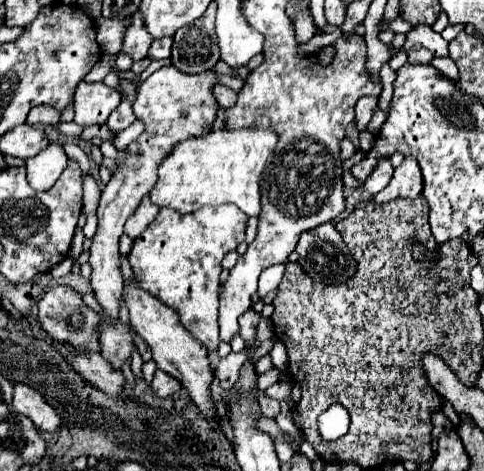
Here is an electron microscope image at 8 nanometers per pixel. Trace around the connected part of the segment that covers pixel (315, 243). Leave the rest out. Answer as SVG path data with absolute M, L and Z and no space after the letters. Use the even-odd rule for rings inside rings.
M323 223L301 235L297 249L299 265L319 283L345 283L355 275L355 259L333 223Z

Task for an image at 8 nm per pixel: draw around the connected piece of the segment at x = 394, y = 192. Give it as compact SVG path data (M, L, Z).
M405 157L397 167L391 183L373 197L375 203L389 203L393 199L415 199L423 191L423 177L419 163L413 157Z

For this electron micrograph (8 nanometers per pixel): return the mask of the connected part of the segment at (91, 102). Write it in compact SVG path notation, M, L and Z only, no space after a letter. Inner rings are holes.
M81 81L75 91L75 123L89 127L89 125L103 125L107 117L119 107L121 93L115 89L99 83L85 83Z

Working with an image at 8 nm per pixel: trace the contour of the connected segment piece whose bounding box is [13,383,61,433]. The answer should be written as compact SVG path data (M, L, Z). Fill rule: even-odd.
M17 383L15 385L15 395L13 395L13 407L29 417L39 431L49 431L55 433L61 427L61 417L57 411L45 403L39 391Z

